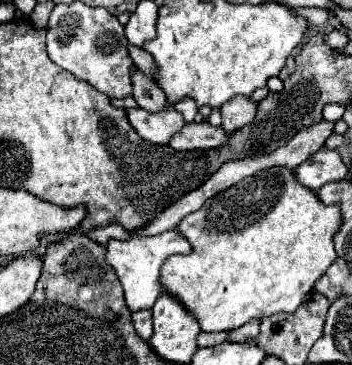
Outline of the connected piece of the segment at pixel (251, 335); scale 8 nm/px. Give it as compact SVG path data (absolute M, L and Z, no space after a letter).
M251 320L241 328L235 328L227 334L227 342L257 342L259 336L259 320Z

